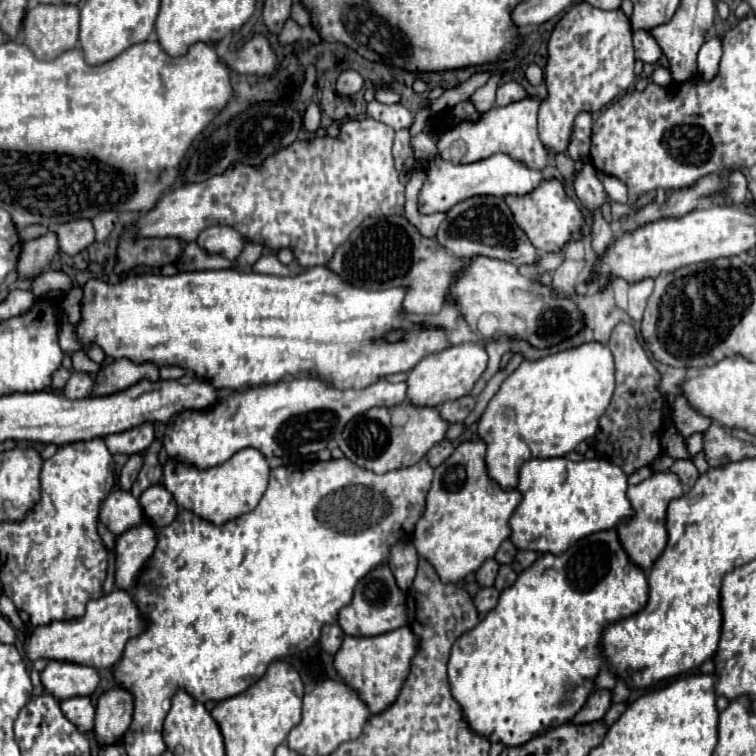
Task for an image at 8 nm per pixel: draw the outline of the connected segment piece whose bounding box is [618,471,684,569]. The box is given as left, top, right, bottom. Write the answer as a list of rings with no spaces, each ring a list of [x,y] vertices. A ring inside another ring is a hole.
[[[672,471],[654,473],[648,479],[644,479],[642,483],[628,487],[626,497],[634,509],[634,515],[620,521],[618,535],[620,535],[620,541],[632,563],[636,563],[642,569],[648,569],[658,559],[658,555],[664,551],[666,541],[668,541],[668,533],[666,533],[666,525],[664,525],[666,507],[672,499],[678,499],[682,495],[684,495],[684,487],[682,487],[678,475]]]

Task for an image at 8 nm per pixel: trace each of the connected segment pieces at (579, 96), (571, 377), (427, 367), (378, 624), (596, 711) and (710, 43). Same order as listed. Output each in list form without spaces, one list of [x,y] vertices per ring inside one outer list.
[[[584,1],[560,19],[548,43],[548,97],[538,111],[538,135],[550,157],[568,149],[578,113],[600,111],[634,85],[634,61],[632,25],[622,9],[604,11]]]
[[[586,343],[578,349],[548,355],[538,361],[522,361],[500,385],[478,421],[478,437],[486,443],[486,467],[490,479],[504,491],[518,485],[518,469],[534,457],[564,457],[578,443],[592,437],[598,419],[614,393],[614,359],[606,345]]]
[[[462,343],[448,347],[440,353],[432,353],[424,357],[408,375],[408,401],[416,407],[438,407],[440,403],[460,399],[468,395],[478,381],[478,377],[484,373],[488,363],[488,355],[484,347],[478,347],[474,343]]]
[[[386,563],[384,567],[374,567],[368,575],[364,575],[364,579],[360,579],[352,603],[348,607],[342,607],[338,613],[338,625],[346,635],[382,635],[398,627],[404,627],[406,623],[408,617],[404,593],[396,585],[396,579]]]
[[[598,689],[594,693],[590,693],[588,701],[584,703],[584,707],[574,715],[572,723],[580,725],[580,723],[594,723],[600,721],[604,717],[604,713],[608,711],[608,707],[612,705],[610,701],[610,691],[606,689]]]
[[[708,37],[698,53],[698,73],[702,79],[714,79],[722,57],[722,47],[718,37]]]

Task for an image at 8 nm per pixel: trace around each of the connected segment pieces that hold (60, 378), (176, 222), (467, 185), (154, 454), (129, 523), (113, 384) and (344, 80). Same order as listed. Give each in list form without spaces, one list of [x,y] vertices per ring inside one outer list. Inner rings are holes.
[[[58,367],[58,369],[54,371],[54,375],[52,375],[52,389],[58,389],[58,391],[60,391],[60,389],[66,385],[68,377],[70,377],[70,371],[64,369],[64,367]]]
[[[372,117],[350,119],[340,125],[336,137],[314,137],[310,141],[292,143],[284,151],[266,157],[260,167],[236,163],[224,175],[200,183],[184,183],[166,193],[148,215],[138,219],[140,237],[176,237],[186,243],[196,241],[200,231],[210,225],[228,225],[244,237],[246,243],[260,243],[266,251],[290,249],[300,267],[326,265],[336,247],[346,243],[348,235],[370,215],[404,215],[404,185],[398,181],[398,171],[392,157],[394,129]]]
[[[492,155],[488,159],[470,163],[470,165],[452,165],[440,157],[430,161],[428,179],[420,189],[418,195],[418,209],[424,215],[448,211],[452,205],[470,199],[474,195],[494,195],[494,197],[506,197],[506,195],[526,195],[534,191],[542,181],[542,173],[528,169],[526,165],[514,161],[508,155]]]
[[[156,439],[150,445],[150,449],[144,453],[144,465],[142,465],[140,473],[138,473],[138,479],[136,479],[134,487],[132,487],[132,495],[134,497],[140,497],[140,493],[144,489],[160,483],[160,479],[162,479],[162,467],[158,463],[158,449],[160,449],[160,445],[162,445],[162,441]]]
[[[112,489],[112,493],[104,499],[100,507],[100,521],[114,533],[122,535],[132,527],[138,527],[144,523],[144,513],[138,505],[138,501],[122,489]]]
[[[118,359],[108,363],[104,369],[98,371],[98,377],[94,381],[94,391],[92,395],[104,397],[104,395],[114,395],[118,391],[124,391],[140,381],[158,381],[158,367],[152,363],[142,363],[136,365],[128,359]]]
[[[352,69],[344,71],[344,73],[338,77],[338,81],[336,81],[336,91],[342,93],[342,95],[354,95],[354,93],[358,93],[362,87],[364,87],[362,75],[360,75],[358,71],[352,71]]]

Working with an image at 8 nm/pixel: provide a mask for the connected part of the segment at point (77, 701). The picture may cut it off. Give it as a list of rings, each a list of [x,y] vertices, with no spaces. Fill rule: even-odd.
[[[88,697],[64,699],[64,701],[60,701],[60,709],[64,711],[64,715],[68,715],[68,721],[72,721],[72,723],[76,723],[76,727],[80,727],[80,731],[84,731],[86,735],[92,731],[94,707]]]

